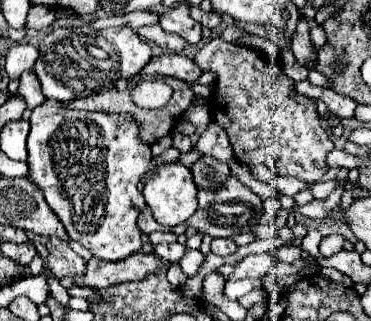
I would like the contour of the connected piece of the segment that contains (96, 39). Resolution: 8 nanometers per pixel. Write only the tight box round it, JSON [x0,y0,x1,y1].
[35,24,151,102]

